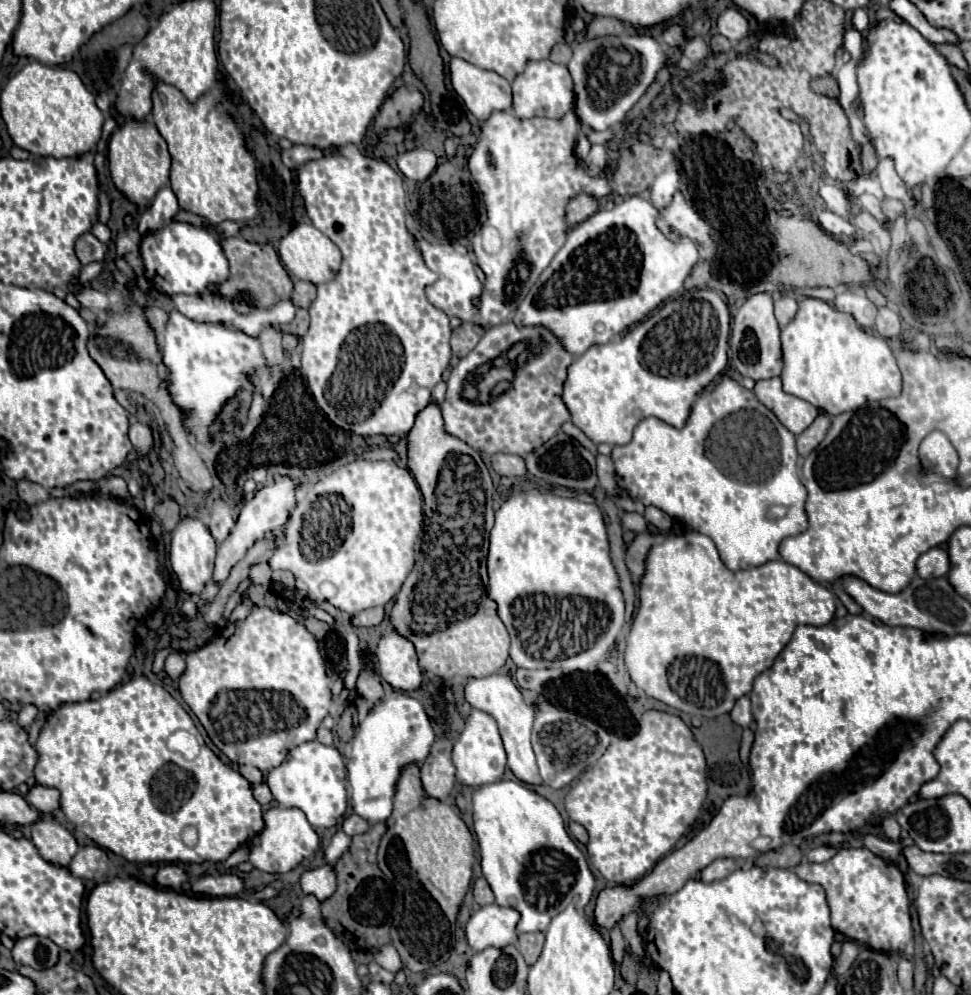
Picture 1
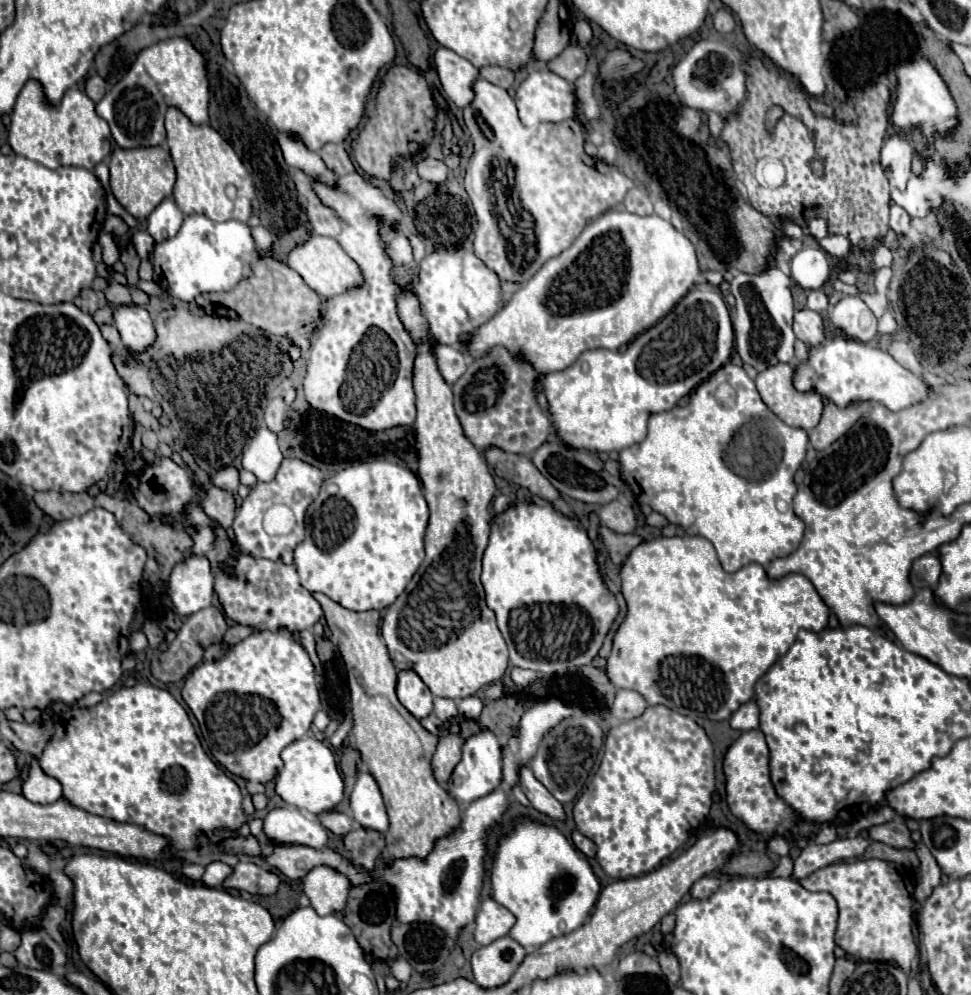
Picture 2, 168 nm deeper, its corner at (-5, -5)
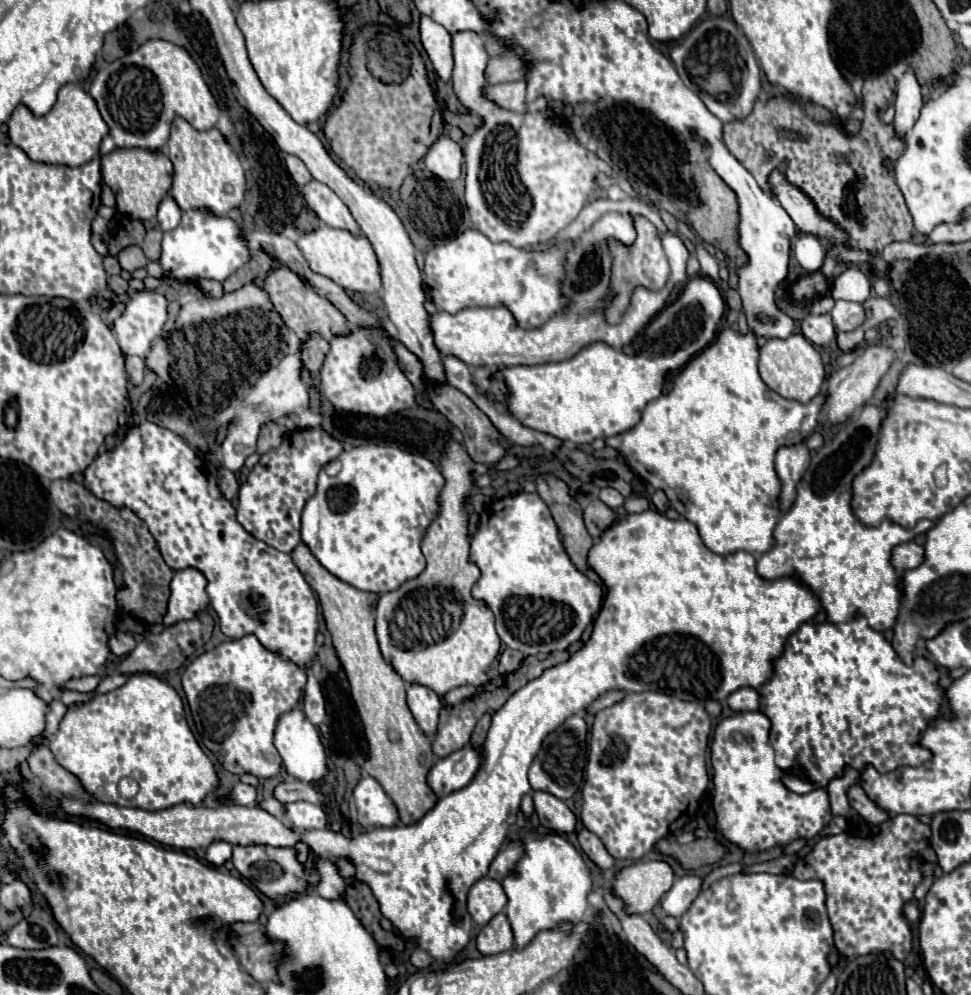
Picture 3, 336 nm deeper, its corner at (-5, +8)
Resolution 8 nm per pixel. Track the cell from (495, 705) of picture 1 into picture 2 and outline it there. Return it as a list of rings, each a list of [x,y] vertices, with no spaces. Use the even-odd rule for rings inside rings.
[[[522,767],[520,771],[520,785],[522,785],[522,791],[526,793],[528,801],[532,803],[532,807],[544,815],[548,815],[550,819],[556,819],[556,821],[564,821],[564,809],[562,809],[562,803],[556,801],[550,791],[540,783],[536,781],[536,777],[532,775],[532,771],[528,767]]]

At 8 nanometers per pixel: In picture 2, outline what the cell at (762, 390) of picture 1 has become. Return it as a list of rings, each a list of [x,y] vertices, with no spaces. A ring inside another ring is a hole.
[[[776,363],[772,367],[766,367],[762,373],[758,373],[756,377],[756,389],[762,397],[762,401],[788,425],[792,427],[802,427],[802,429],[812,429],[816,427],[816,423],[820,421],[822,409],[824,409],[824,401],[816,391],[806,391],[800,393],[794,387],[794,367],[790,363]]]

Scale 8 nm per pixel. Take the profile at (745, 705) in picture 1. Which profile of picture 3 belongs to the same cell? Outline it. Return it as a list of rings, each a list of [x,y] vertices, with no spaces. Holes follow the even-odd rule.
[[[740,688],[728,696],[728,706],[734,712],[758,710],[758,692],[756,688]]]

